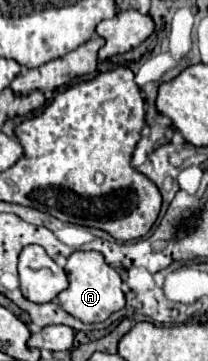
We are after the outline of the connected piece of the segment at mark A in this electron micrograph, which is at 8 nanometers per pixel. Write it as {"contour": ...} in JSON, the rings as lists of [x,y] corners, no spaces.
{"contour":[[[74,251],[68,257],[68,263],[64,267],[66,275],[68,275],[68,289],[64,289],[58,299],[60,299],[60,307],[70,313],[72,317],[80,319],[82,323],[100,323],[104,319],[108,319],[114,311],[122,309],[126,305],[124,293],[122,293],[122,279],[120,275],[104,261],[102,253],[98,251]]]}

